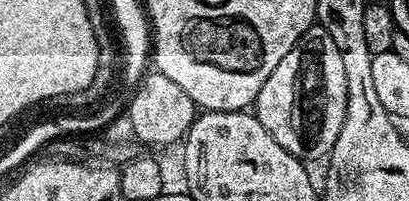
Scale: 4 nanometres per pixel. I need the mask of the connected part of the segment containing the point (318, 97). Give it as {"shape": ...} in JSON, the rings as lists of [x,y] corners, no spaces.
{"shape":[[[314,24],[301,36],[298,44],[282,56],[278,68],[270,72],[266,84],[262,84],[262,92],[256,97],[254,113],[266,132],[270,132],[286,152],[301,160],[324,160],[332,153],[338,132],[342,132],[347,99],[342,56],[338,56],[330,32]]]}

